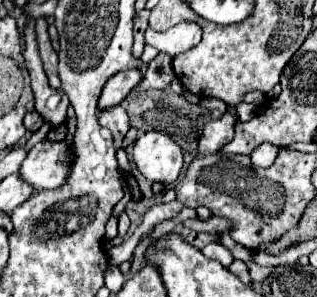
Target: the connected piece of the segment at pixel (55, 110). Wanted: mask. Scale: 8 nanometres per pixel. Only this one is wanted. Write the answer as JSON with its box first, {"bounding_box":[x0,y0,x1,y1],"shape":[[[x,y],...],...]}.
{"bounding_box":[24,21,70,127],"shape":[[[28,21],[26,25],[26,37],[24,37],[24,59],[26,59],[26,69],[30,73],[30,85],[36,97],[36,111],[52,123],[52,127],[58,127],[60,123],[66,121],[66,109],[70,105],[68,97],[58,89],[52,89],[48,85],[46,73],[42,69],[42,61],[38,55],[38,45],[36,45],[36,35],[34,35],[34,21]]]}

